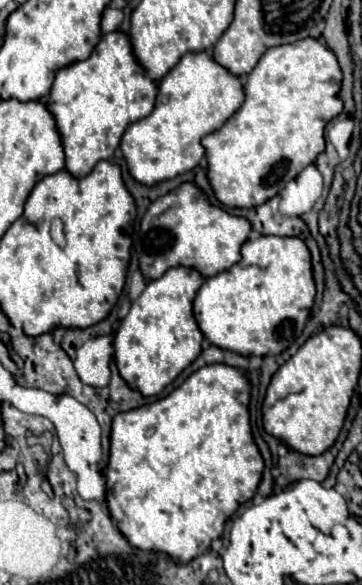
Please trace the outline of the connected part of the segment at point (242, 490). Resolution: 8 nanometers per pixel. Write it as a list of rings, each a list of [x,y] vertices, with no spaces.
[[[206,365],[202,369],[198,369],[196,373],[192,373],[180,387],[176,387],[170,395],[118,413],[114,417],[112,423],[112,435],[110,435],[110,459],[108,459],[108,467],[106,467],[106,485],[108,485],[108,507],[110,507],[110,515],[114,517],[118,529],[124,533],[124,537],[130,541],[130,545],[140,547],[140,549],[154,549],[154,551],[164,551],[168,555],[172,555],[172,559],[180,561],[180,563],[188,563],[190,559],[202,555],[204,551],[210,549],[210,543],[222,535],[224,531],[224,523],[234,515],[234,511],[240,507],[240,503],[250,501],[260,485],[262,479],[262,471],[264,471],[264,459],[254,443],[252,437],[252,427],[250,427],[250,381],[246,377],[244,371],[230,367],[230,365]]]

